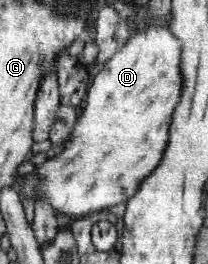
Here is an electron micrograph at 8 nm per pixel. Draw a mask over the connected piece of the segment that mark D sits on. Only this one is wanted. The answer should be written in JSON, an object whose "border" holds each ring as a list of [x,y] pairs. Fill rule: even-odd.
{"border":[[[159,25],[148,27],[145,31],[134,33],[126,41],[109,61],[102,67],[96,69],[93,73],[91,83],[88,87],[84,100],[82,114],[78,120],[71,125],[70,136],[64,141],[63,149],[59,155],[47,159],[36,169],[36,183],[40,195],[48,201],[48,205],[53,208],[57,217],[69,217],[71,220],[87,217],[93,213],[99,213],[105,209],[125,203],[130,197],[135,195],[139,184],[160,164],[160,159],[167,145],[168,127],[171,121],[172,113],[182,96],[182,73],[180,72],[181,62],[181,42],[166,27]]]}

